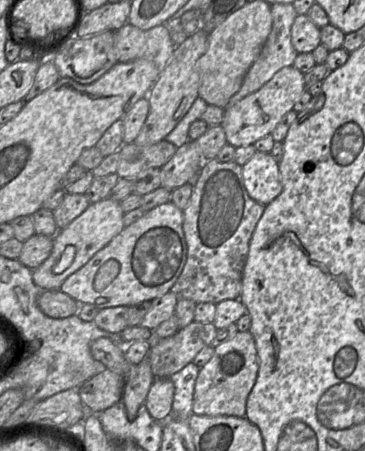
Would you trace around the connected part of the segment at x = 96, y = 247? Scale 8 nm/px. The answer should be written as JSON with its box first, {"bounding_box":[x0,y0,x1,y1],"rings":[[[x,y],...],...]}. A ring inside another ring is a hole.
{"bounding_box":[32,198,125,290],"rings":[[[105,198],[91,203],[87,209],[53,237],[50,256],[32,271],[33,282],[41,290],[59,290],[65,279],[84,266],[92,256],[106,246],[125,227],[120,203]]]}

